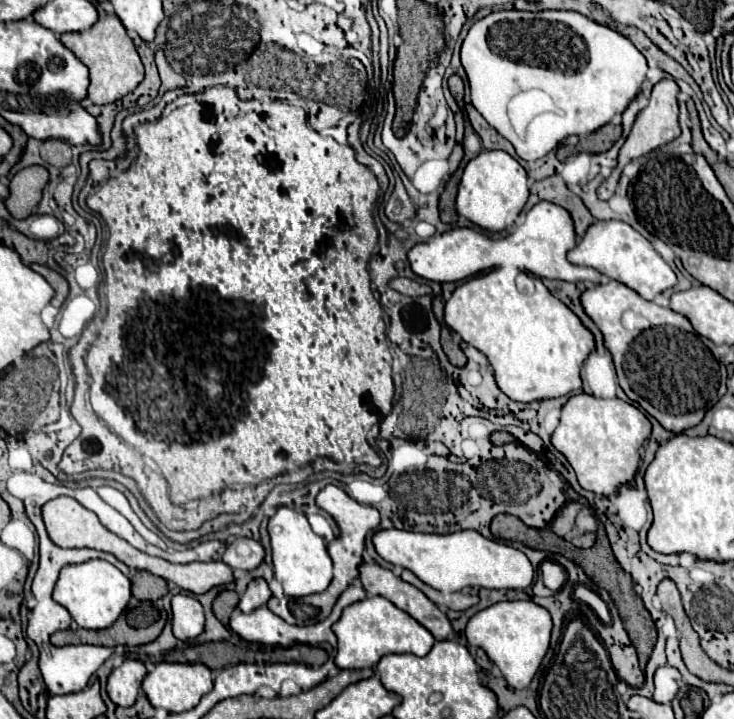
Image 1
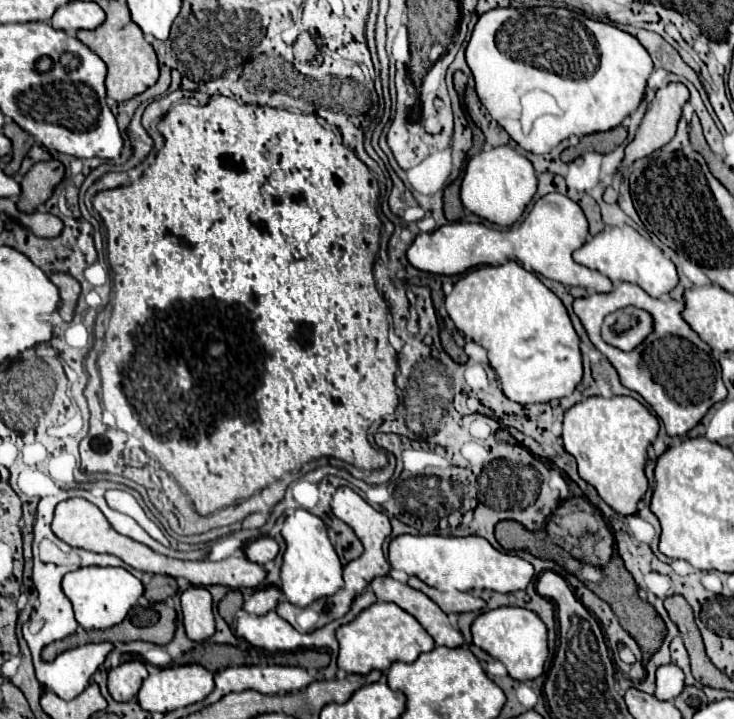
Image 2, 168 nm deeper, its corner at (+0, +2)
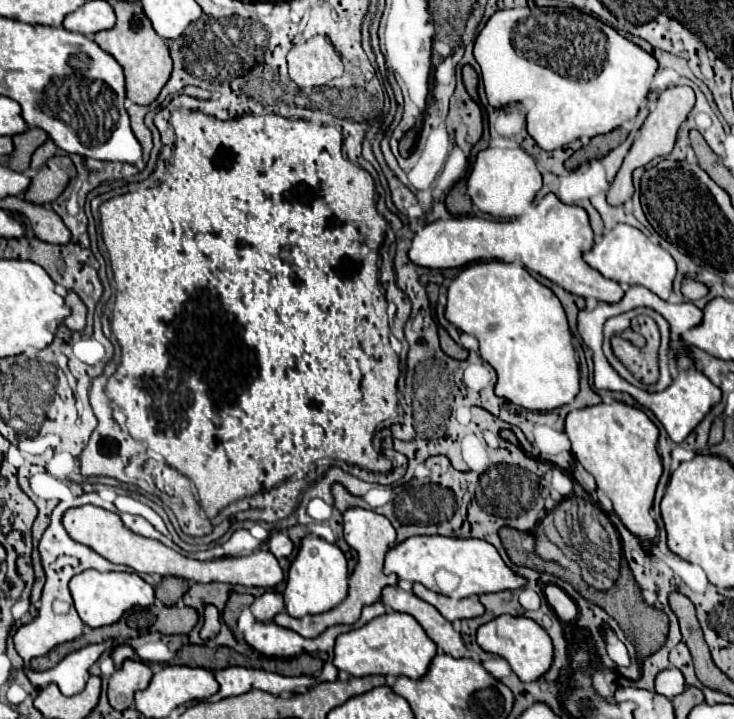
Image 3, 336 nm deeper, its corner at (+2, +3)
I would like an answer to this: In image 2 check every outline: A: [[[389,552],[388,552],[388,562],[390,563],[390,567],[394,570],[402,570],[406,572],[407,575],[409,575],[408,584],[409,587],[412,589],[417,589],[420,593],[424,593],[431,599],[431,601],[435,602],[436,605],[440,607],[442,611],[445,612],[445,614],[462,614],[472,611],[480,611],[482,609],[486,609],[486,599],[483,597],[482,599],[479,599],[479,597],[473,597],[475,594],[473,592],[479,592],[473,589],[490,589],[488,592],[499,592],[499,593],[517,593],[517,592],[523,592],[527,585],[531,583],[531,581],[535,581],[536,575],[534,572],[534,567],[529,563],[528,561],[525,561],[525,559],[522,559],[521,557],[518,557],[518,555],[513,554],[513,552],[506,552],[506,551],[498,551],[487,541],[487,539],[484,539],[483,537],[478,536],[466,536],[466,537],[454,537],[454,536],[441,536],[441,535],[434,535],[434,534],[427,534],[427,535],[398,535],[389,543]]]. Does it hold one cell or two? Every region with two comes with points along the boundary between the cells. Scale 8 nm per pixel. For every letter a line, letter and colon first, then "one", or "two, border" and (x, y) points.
A: two, border (409, 576), (417, 576), (426, 584), (441, 591), (469, 591), (472, 593)

